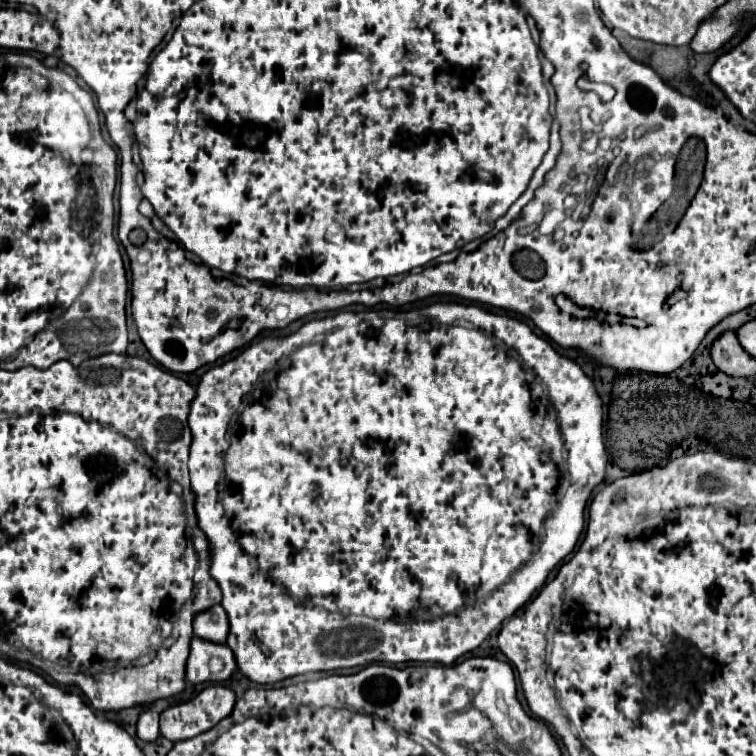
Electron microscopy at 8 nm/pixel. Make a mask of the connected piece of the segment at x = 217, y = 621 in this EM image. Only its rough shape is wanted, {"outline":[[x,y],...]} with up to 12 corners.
{"outline":[[222,605],[194,617],[194,635],[226,643],[228,615]]}

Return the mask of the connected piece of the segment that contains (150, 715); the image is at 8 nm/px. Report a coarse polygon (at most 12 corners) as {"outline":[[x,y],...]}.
{"outline":[[144,711],[138,721],[138,737],[156,741],[160,735],[158,713]]}

